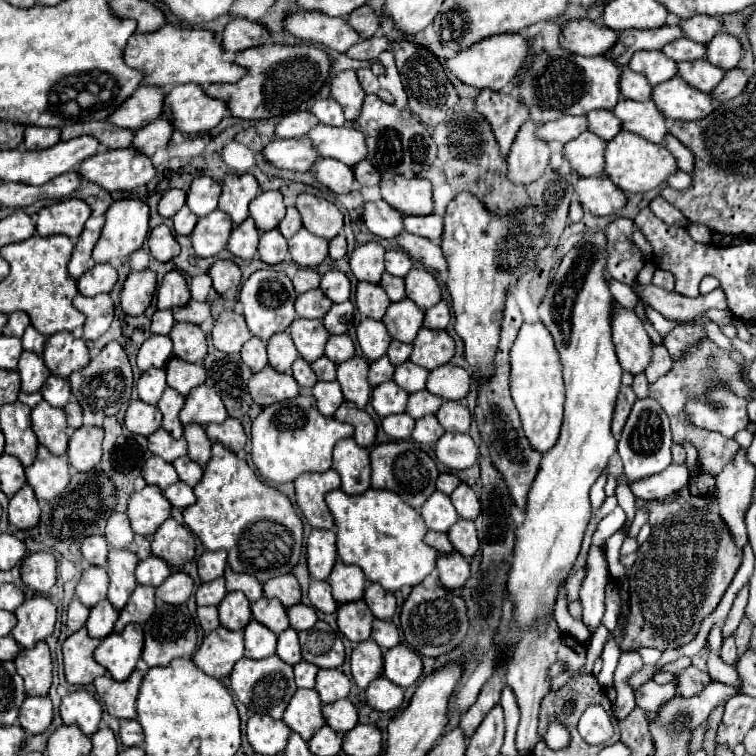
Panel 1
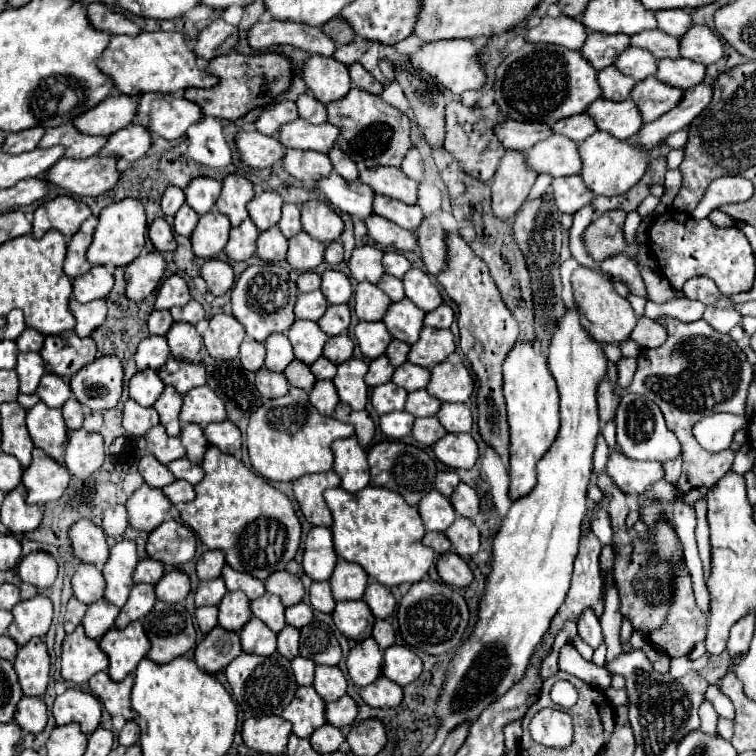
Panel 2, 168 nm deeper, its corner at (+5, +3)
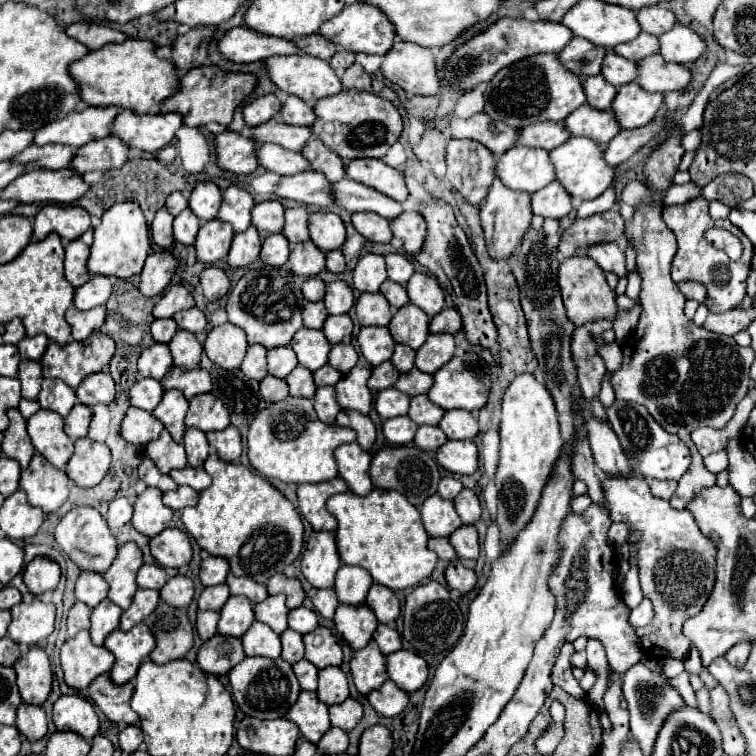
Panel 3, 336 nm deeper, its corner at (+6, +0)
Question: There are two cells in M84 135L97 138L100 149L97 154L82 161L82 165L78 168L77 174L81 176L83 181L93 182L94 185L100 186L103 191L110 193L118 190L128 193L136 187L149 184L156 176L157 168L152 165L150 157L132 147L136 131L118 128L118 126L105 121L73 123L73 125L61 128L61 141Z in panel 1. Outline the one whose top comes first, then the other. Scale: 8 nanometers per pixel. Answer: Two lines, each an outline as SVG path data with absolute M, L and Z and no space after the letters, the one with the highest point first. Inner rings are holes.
M105 121L73 123L61 128L61 141L67 141L78 136L97 138L101 149L131 148L136 131L118 128Z
M134 147L116 150L100 148L97 154L82 161L82 165L77 171L83 181L93 182L94 185L100 186L103 191L110 193L118 190L128 193L136 187L149 184L156 173L157 168L152 165L150 157L138 152Z

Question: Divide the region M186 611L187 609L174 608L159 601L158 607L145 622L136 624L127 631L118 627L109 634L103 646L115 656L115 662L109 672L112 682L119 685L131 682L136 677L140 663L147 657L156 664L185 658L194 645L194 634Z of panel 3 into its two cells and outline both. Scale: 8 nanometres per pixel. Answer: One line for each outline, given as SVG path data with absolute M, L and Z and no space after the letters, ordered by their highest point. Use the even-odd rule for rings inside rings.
M159 601L158 607L148 616L145 623L153 630L157 643L149 655L154 663L185 658L193 648L194 634L186 611Z
M142 622L133 628L123 631L119 627L105 639L105 648L115 656L110 669L114 684L126 684L136 677L140 663L149 657L156 647L153 630Z

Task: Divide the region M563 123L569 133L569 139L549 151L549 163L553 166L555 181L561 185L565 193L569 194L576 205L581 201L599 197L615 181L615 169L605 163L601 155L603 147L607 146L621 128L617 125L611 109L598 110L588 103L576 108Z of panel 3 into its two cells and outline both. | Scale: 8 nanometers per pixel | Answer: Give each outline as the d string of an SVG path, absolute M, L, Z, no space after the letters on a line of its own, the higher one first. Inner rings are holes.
M588 103L576 108L563 123L569 137L586 137L601 147L606 147L621 130L611 109L598 110Z
M569 137L562 145L549 151L555 181L569 194L574 205L599 197L615 181L615 169L601 158L603 147L586 137Z

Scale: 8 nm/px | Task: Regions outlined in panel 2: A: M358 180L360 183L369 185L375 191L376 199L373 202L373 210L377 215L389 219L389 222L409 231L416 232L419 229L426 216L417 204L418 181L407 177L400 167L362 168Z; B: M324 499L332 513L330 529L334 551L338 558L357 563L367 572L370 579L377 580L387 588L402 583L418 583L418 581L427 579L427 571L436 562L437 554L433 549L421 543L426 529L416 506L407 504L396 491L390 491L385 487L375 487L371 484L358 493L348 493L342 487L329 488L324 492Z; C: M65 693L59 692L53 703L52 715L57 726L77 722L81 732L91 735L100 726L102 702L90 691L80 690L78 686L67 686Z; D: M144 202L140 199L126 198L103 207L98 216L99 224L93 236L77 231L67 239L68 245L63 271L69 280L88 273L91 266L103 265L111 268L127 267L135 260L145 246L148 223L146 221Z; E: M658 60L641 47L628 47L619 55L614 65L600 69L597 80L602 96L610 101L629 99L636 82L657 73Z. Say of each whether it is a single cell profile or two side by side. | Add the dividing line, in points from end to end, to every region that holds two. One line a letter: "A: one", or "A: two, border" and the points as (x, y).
A: two, border (376, 194), (395, 198), (406, 204), (416, 204)
B: one
C: one
D: two, border (92, 236), (85, 252), (86, 259), (91, 265)
E: two, border (614, 63), (619, 70), (636, 81)

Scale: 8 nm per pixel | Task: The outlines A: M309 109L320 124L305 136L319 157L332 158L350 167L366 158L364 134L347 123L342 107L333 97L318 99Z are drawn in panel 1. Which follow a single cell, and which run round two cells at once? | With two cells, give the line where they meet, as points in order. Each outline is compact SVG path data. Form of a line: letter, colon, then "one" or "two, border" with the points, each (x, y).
A: two, border (347, 123), (340, 126), (320, 124)

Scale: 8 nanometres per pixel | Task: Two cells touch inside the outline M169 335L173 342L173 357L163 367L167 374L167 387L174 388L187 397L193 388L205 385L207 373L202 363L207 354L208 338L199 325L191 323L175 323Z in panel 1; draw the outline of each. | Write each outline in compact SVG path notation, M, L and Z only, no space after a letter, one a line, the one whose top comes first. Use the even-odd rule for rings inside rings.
M175 323L169 332L173 342L173 357L185 362L202 364L207 354L208 338L197 324Z
M177 357L170 358L163 370L167 374L167 387L174 388L185 397L193 388L205 385L207 378L203 364L185 362Z

